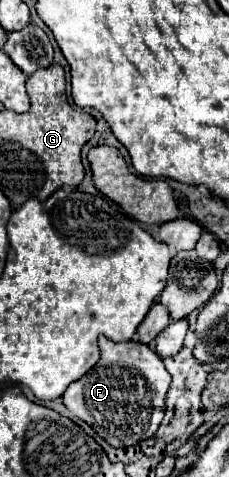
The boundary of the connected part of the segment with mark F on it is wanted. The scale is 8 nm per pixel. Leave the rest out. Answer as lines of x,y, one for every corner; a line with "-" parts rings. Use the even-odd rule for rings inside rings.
100,336
100,360
64,392
66,408
90,424
110,446
126,448
152,438
164,418
164,398
170,388
170,374
154,350
142,342
112,342

